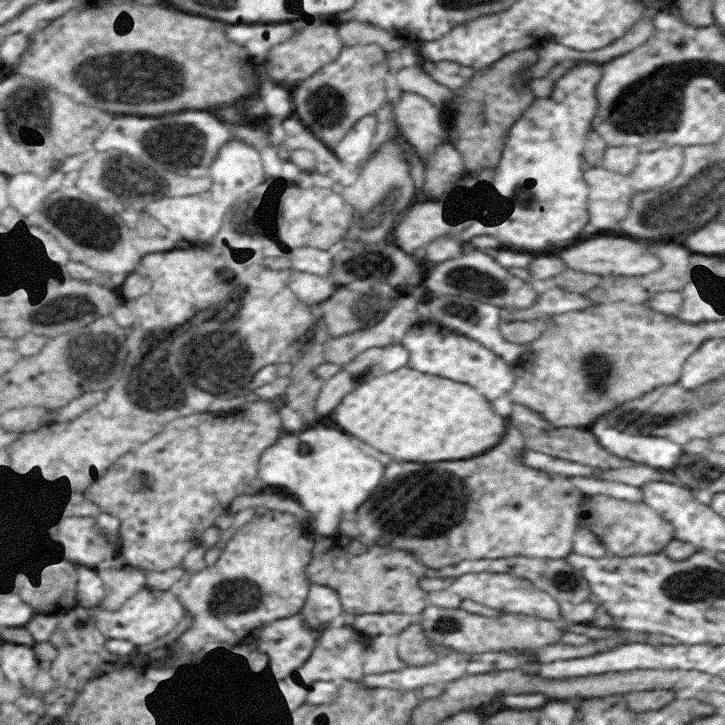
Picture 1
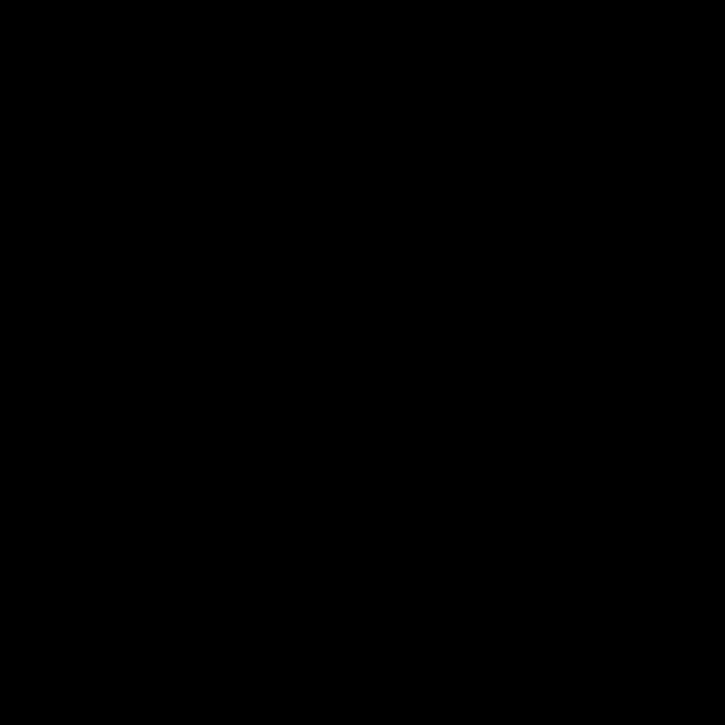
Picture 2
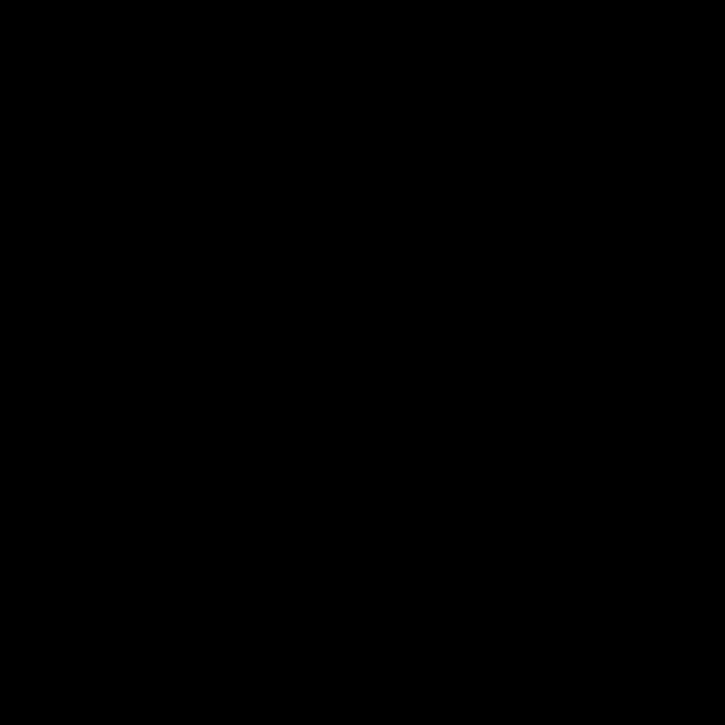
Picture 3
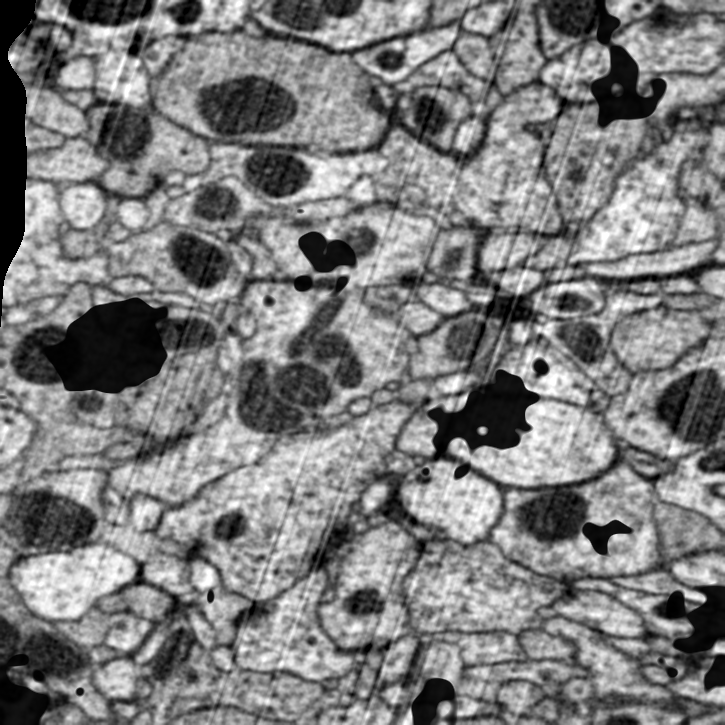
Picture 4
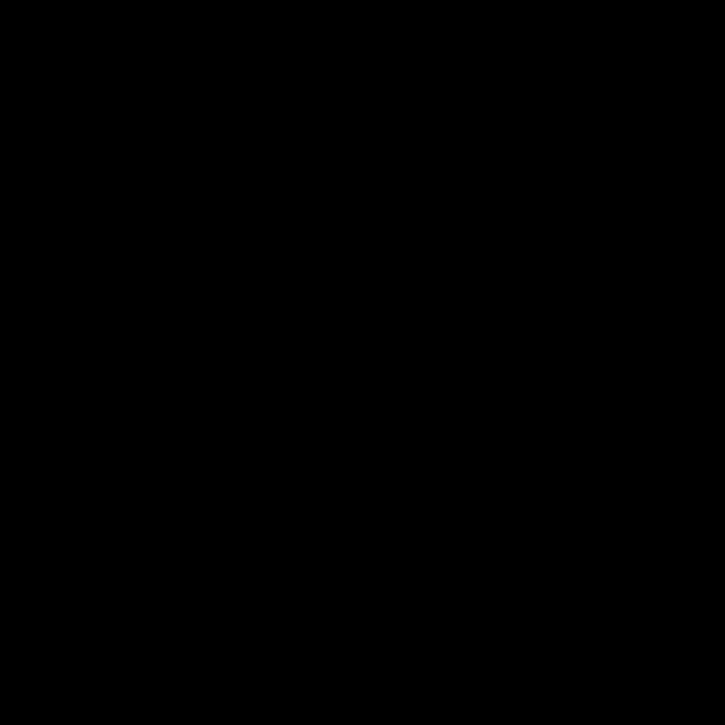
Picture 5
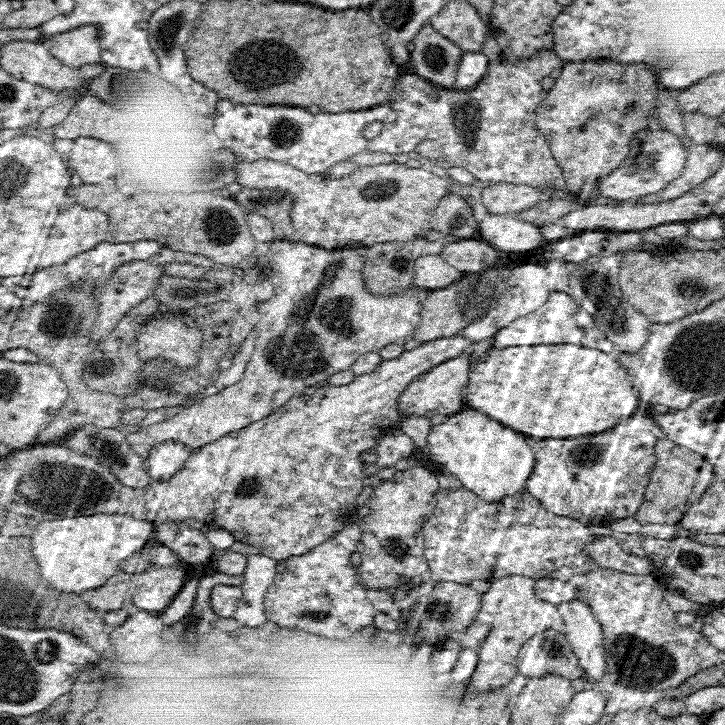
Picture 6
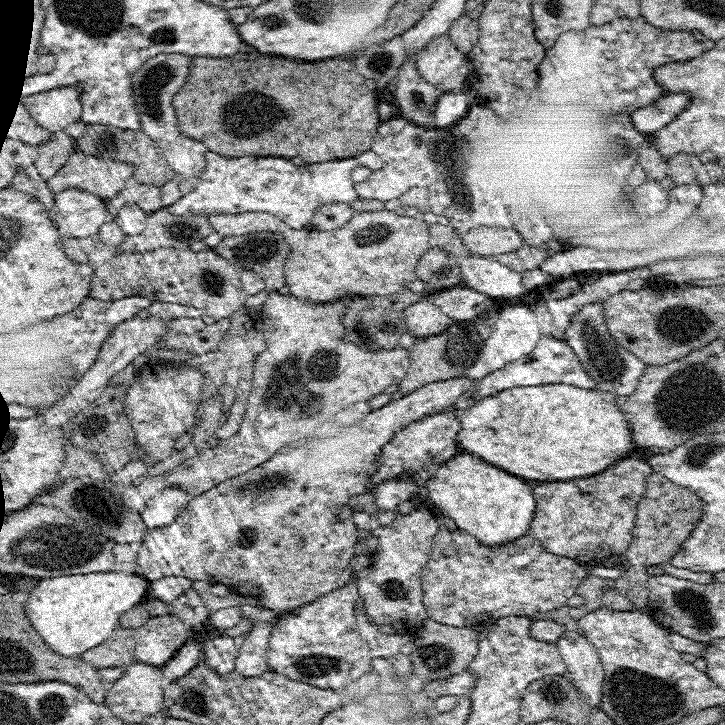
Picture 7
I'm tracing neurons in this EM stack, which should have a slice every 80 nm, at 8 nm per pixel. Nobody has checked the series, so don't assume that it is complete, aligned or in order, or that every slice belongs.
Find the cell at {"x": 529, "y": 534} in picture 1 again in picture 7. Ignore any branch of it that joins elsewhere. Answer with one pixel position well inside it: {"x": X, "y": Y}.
{"x": 591, "y": 534}

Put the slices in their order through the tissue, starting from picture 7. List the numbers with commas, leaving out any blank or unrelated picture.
7, 6, 4, 1

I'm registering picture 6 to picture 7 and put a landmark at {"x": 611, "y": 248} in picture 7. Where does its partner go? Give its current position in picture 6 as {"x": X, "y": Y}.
{"x": 626, "y": 208}

